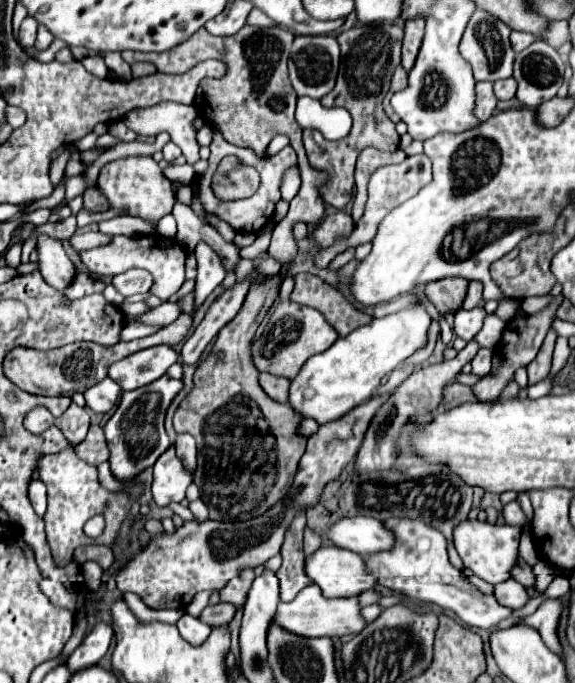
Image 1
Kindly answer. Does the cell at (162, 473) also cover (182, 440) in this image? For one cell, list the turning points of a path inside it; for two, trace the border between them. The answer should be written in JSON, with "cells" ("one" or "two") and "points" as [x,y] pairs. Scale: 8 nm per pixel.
{"cells":"two","points":[[174,445],[177,457],[181,459],[182,464],[185,465],[185,467],[190,472],[193,472]]}

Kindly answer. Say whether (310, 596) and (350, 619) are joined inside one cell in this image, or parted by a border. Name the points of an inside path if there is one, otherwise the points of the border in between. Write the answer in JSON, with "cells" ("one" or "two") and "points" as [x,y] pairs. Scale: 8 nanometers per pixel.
{"cells":"one","points":[[330,614]]}

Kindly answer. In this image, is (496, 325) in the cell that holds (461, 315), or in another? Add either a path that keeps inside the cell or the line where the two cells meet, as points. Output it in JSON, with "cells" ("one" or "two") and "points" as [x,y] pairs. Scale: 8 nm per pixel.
{"cells":"two","points":[[474,340],[474,338],[479,334],[479,331],[481,331],[481,329],[483,328],[485,317],[488,315]]}

